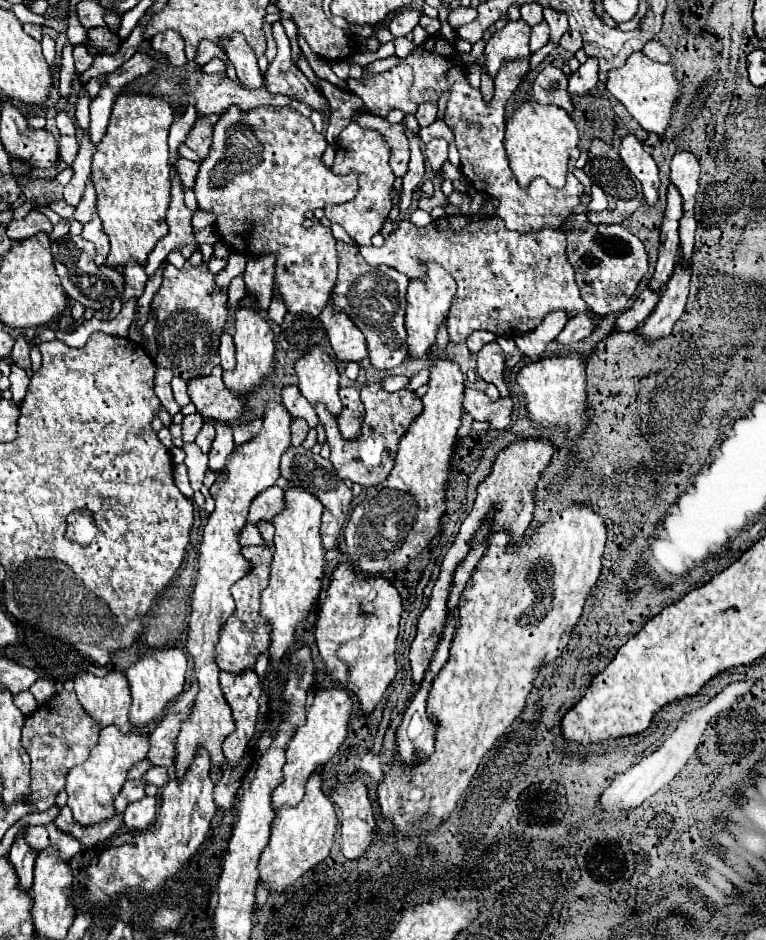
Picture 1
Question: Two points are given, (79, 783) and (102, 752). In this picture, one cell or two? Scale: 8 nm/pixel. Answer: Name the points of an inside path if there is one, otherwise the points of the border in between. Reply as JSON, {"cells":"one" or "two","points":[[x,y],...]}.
{"cells":"one","points":[[99,781]]}

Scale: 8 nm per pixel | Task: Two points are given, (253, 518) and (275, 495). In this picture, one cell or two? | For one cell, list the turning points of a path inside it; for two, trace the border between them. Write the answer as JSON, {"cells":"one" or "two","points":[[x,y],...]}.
{"cells":"one","points":[[258,502]]}

